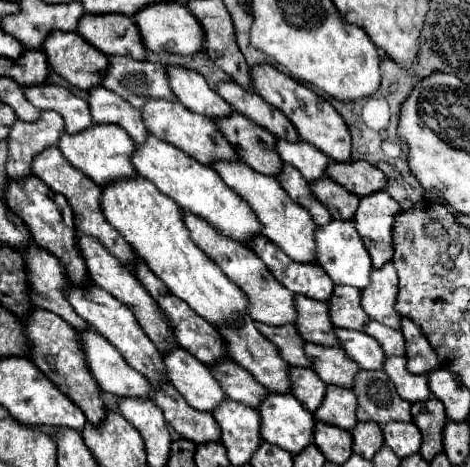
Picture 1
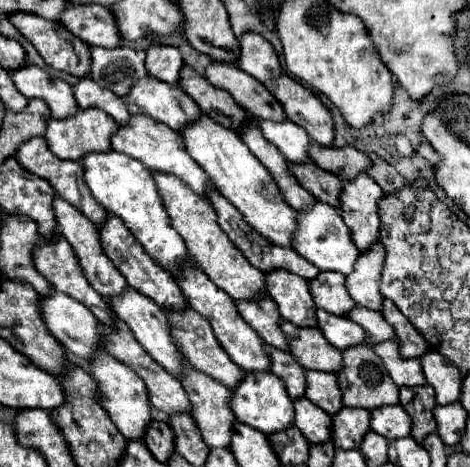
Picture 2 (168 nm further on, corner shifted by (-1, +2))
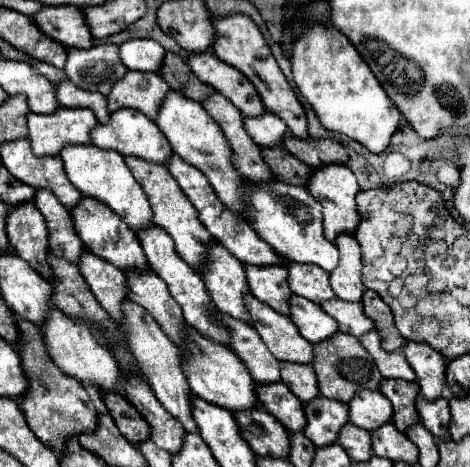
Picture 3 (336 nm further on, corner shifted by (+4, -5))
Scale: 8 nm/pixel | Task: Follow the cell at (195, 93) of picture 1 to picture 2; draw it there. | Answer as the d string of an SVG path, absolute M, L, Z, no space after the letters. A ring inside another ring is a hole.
M151 45L151 47L147 47L145 53L147 53L147 57L145 57L147 71L153 77L167 81L169 85L179 85L179 69L181 69L183 61L181 61L181 53L177 47Z

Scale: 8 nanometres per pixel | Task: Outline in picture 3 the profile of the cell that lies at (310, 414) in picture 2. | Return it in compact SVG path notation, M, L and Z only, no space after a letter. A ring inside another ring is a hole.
M258 384L258 396L262 396L262 406L274 414L288 432L306 430L304 404L286 388L286 384L274 384L274 388L262 388L262 384Z

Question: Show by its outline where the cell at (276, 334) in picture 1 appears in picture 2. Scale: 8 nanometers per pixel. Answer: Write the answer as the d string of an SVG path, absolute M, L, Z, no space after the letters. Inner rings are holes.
M263 297L263 301L235 301L241 317L263 337L265 343L287 349L287 339L279 327L279 311L271 297Z

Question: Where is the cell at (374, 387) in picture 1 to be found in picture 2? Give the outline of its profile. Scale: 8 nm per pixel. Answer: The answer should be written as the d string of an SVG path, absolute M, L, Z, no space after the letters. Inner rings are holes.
M353 345L343 353L343 367L337 373L339 387L343 387L343 405L345 407L361 407L367 411L373 411L381 405L395 405L399 403L399 387L387 377L387 369L383 367L383 361L375 355L375 351L369 345Z

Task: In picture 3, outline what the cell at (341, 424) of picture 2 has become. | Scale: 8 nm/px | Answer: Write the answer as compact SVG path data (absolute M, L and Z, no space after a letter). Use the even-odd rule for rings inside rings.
M316 400L314 404L306 404L306 436L316 446L330 446L338 440L340 428L348 424L348 404L336 400Z

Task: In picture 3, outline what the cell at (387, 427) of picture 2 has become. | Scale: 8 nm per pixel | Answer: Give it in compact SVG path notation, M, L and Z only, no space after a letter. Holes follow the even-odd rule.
M362 392L350 400L350 422L368 432L376 432L380 426L392 422L394 408L380 392Z

